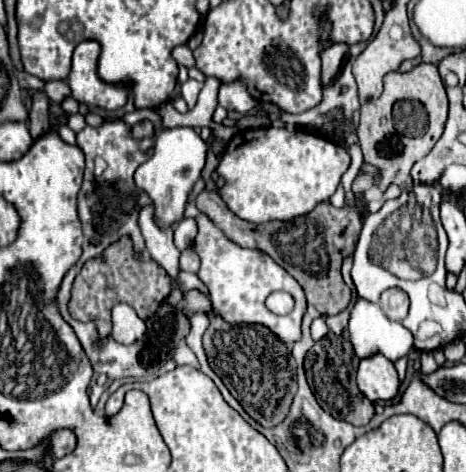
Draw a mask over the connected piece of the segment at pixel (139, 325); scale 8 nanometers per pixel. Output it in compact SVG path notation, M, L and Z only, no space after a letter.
M117 304L113 308L113 332L111 336L121 344L133 344L145 334L145 322L129 304Z

